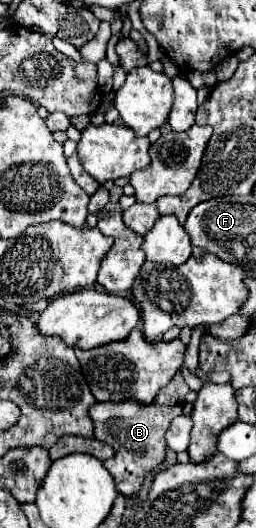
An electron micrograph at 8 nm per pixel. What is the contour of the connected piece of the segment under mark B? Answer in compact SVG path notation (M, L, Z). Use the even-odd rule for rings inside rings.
M177 372L175 378L169 382L169 386L159 390L159 394L155 396L151 404L141 404L135 398L127 398L123 402L101 402L101 404L97 402L91 406L89 416L95 426L95 438L111 444L115 450L115 456L103 462L103 466L109 470L109 474L115 480L117 490L123 496L131 496L139 492L145 474L163 462L165 446L167 446L165 430L169 428L171 420L181 414L187 392L189 388L183 382L181 372ZM123 448L125 448L125 460L123 460Z

